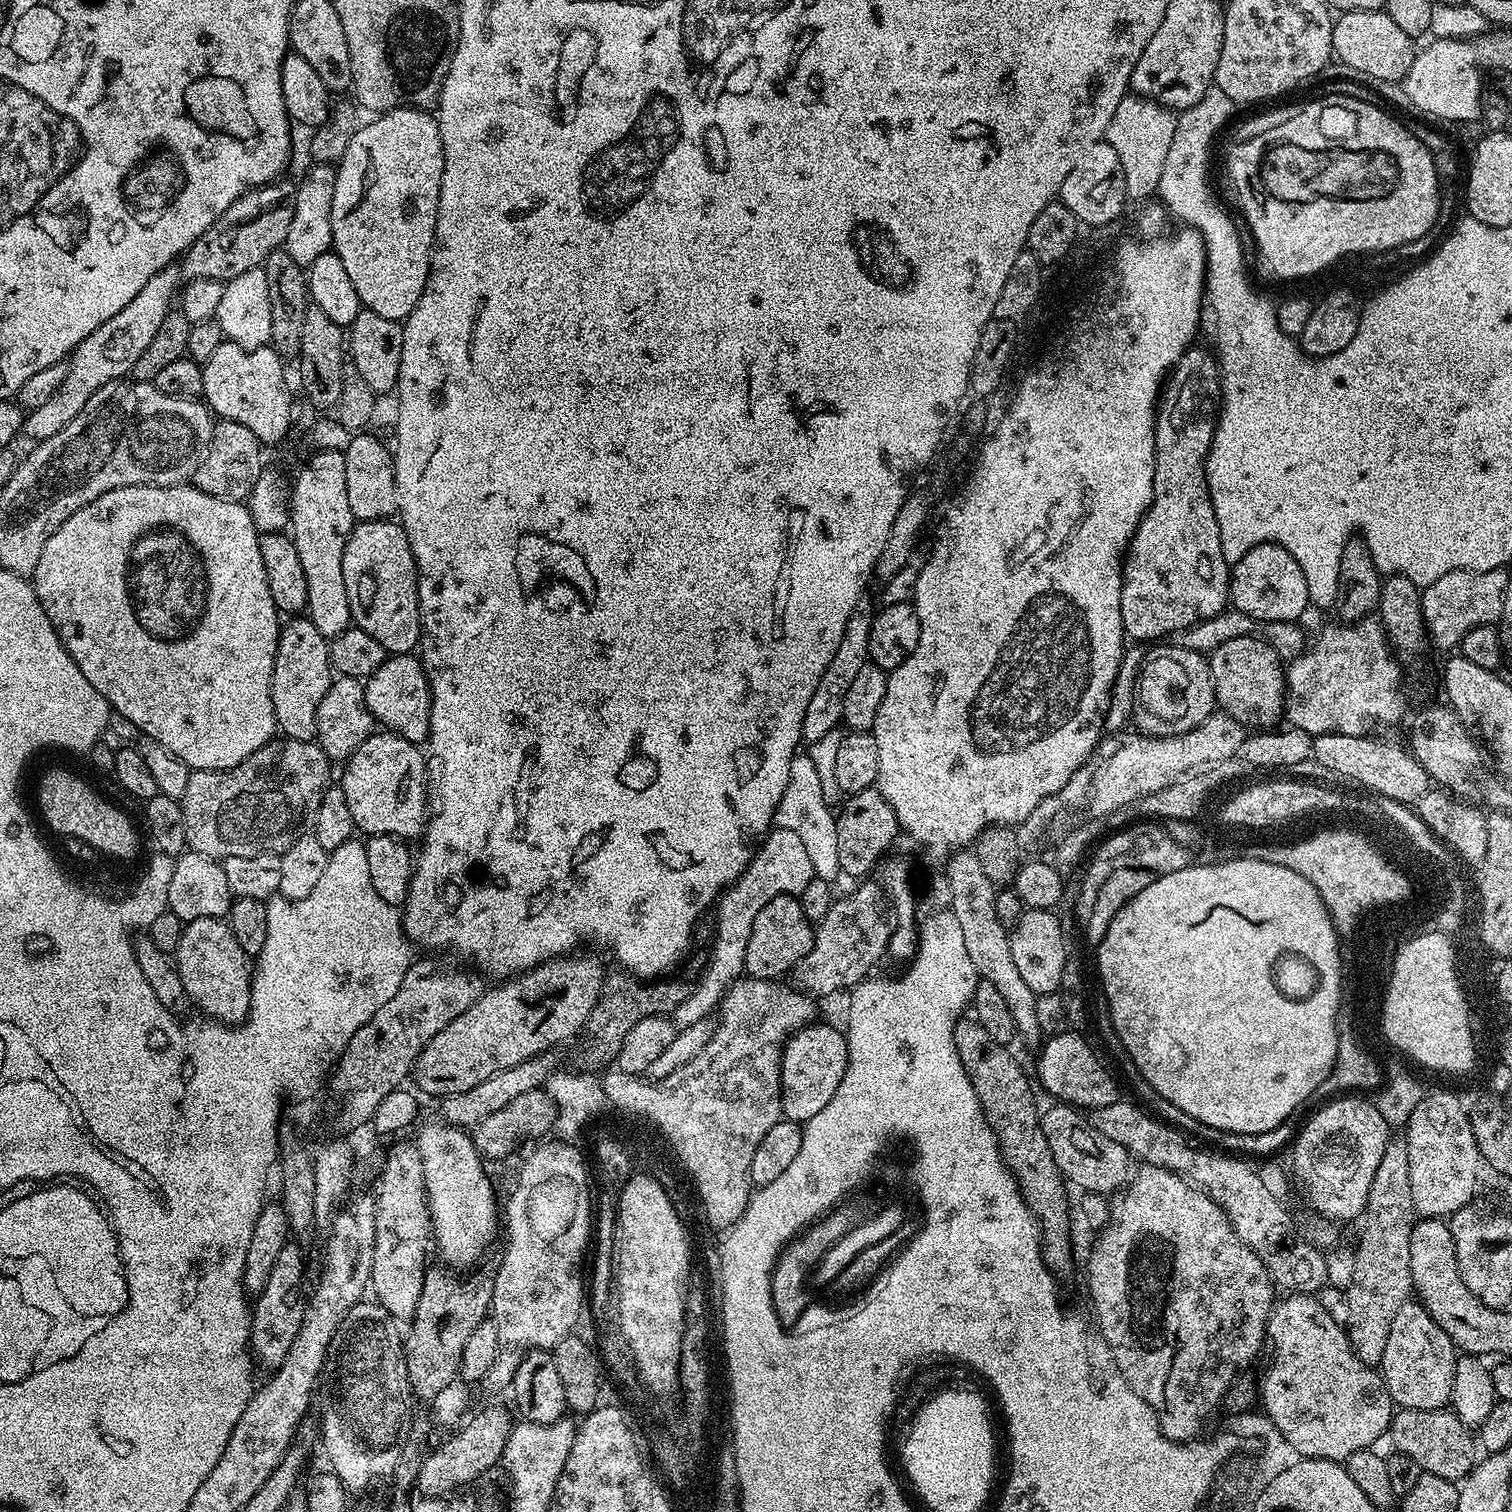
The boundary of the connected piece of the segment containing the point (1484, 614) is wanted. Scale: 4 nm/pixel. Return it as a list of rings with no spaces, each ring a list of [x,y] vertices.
[[[1504,568],[1485,572],[1451,572],[1442,574],[1436,584],[1427,585],[1420,601],[1424,611],[1424,626],[1428,630],[1431,643],[1436,643],[1440,648],[1455,649],[1470,630],[1495,625],[1501,619],[1502,608],[1506,605],[1506,573]]]

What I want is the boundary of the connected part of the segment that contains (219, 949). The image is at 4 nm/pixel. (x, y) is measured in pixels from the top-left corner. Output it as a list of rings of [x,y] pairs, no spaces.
[[[211,916],[210,918],[194,918],[184,925],[184,933],[178,942],[174,953],[176,973],[182,978],[184,995],[189,1001],[193,1000],[202,1011],[205,1017],[213,1021],[235,1026],[244,1023],[248,1018],[248,1007],[250,1006],[250,972],[244,969],[246,957],[242,947],[235,941],[232,928],[227,919]]]

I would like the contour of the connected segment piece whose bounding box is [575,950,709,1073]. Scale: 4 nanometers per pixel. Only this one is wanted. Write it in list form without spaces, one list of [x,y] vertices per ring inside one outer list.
[[[707,951],[694,952],[691,953],[692,961],[688,964],[688,972],[693,977],[684,976],[681,980],[668,980],[669,978],[641,978],[631,974],[620,974],[624,976],[609,975],[605,979],[604,990],[594,1010],[590,1010],[590,1018],[583,1033],[584,1041],[576,1052],[575,1067],[580,1072],[595,1073],[608,1063],[611,1065],[622,1050],[626,1034],[630,1034],[636,1023],[642,1022],[642,1018],[672,1014],[680,1003],[690,997],[698,983],[697,977],[708,967],[709,959]]]

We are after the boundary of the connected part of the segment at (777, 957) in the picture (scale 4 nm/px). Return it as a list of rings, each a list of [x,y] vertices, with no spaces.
[[[780,895],[770,899],[754,920],[743,971],[747,975],[757,976],[759,980],[772,980],[783,977],[783,972],[791,973],[810,952],[813,933],[813,921],[808,920],[801,901],[795,895]]]

